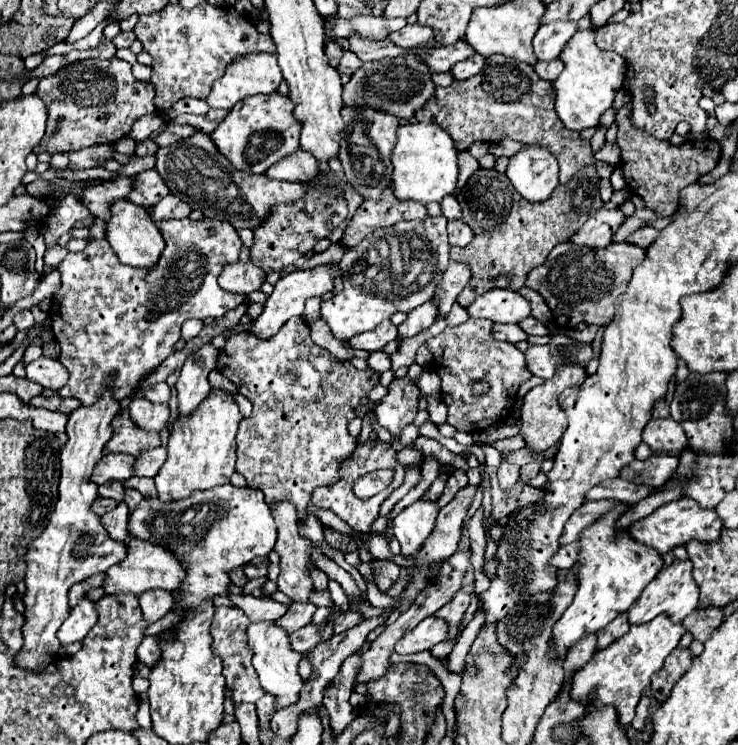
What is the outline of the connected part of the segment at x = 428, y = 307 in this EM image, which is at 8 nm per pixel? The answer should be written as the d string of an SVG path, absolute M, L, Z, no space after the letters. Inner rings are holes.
M432 300L426 302L426 304L422 304L422 306L418 306L418 308L414 308L414 310L408 314L408 320L398 326L398 336L400 336L400 340L412 338L412 336L420 334L422 330L430 328L432 322L434 322L434 318L436 318L436 306L434 306Z

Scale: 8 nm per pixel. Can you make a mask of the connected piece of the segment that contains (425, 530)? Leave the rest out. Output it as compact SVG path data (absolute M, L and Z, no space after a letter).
M416 500L408 508L404 508L394 520L394 536L402 546L402 556L414 556L422 542L430 536L434 528L434 520L440 512L438 502L434 500Z

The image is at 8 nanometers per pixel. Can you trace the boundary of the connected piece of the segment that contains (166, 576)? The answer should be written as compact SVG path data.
M138 538L128 540L128 556L112 566L106 572L104 590L106 594L118 594L118 592L130 592L130 594L142 594L146 590L162 588L162 590L176 590L180 586L180 578L184 578L184 566L168 554L168 550L160 550L160 546L152 546L150 542L140 542Z

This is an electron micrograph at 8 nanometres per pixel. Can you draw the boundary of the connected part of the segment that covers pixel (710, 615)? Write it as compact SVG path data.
M706 608L706 610L694 610L686 620L684 620L684 628L686 632L690 632L694 636L694 640L698 642L706 642L712 632L722 624L722 610L718 608Z

